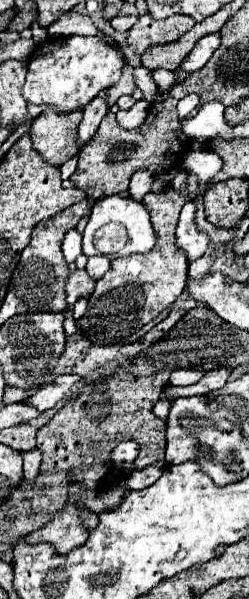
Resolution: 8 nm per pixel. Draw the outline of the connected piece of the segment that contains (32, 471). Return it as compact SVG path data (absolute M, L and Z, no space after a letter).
M35 449L35 451L31 451L31 453L21 451L19 455L23 457L23 475L25 475L23 479L25 479L25 481L33 481L33 479L37 477L39 465L41 465L41 453L39 453L39 449Z

